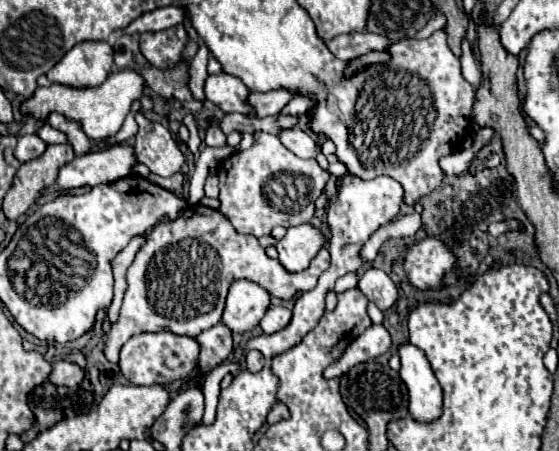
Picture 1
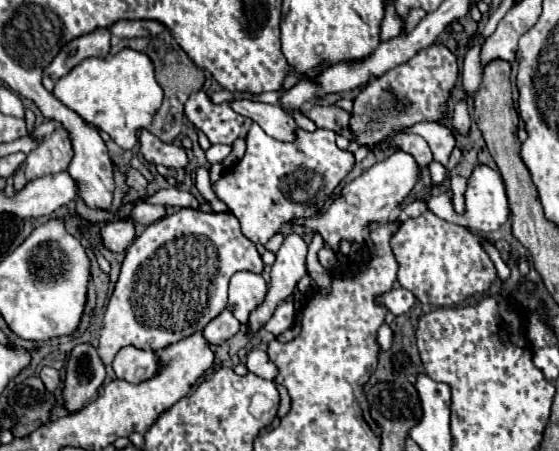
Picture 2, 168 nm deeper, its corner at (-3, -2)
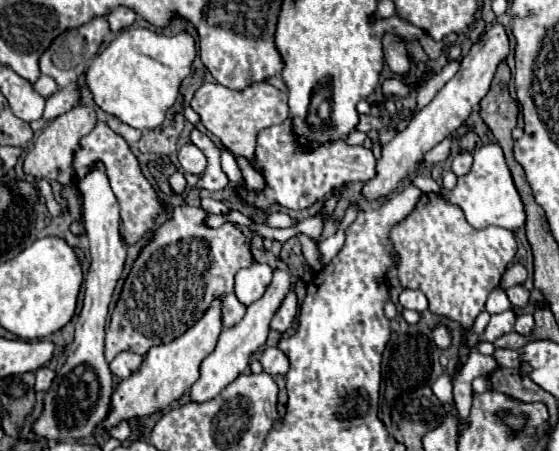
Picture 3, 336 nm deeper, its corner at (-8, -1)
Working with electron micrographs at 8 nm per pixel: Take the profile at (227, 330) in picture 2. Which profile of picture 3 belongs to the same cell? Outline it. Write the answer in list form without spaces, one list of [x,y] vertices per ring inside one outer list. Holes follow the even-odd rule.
[[[228,293],[222,297],[222,321],[224,325],[234,325],[238,323],[246,313],[246,307],[236,299],[234,293]]]

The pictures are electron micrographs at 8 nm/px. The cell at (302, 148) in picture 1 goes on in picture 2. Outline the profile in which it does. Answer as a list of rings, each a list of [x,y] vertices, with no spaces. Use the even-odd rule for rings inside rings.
[[[229,100],[231,108],[239,112],[241,116],[251,118],[257,122],[269,136],[277,140],[295,140],[295,132],[299,130],[297,122],[293,120],[291,114],[287,114],[279,104],[263,104],[263,102],[253,102],[253,100]]]

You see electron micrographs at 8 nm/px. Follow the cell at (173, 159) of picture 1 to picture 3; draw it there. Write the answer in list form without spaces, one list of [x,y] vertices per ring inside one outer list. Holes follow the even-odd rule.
[[[186,143],[180,147],[178,163],[186,173],[192,173],[192,175],[202,175],[206,169],[206,157],[194,143]]]

